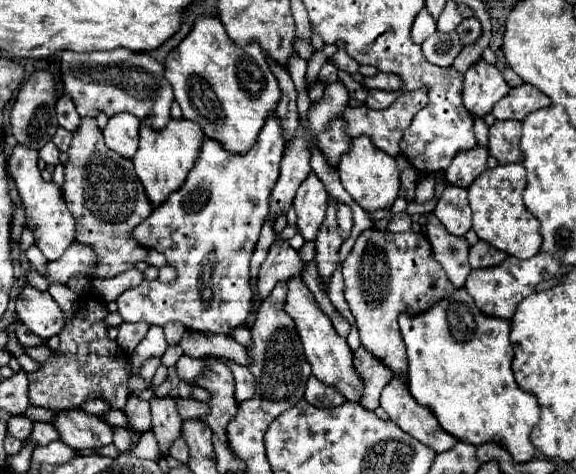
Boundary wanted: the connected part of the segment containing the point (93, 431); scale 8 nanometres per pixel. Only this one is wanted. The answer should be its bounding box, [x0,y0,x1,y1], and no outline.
[51,407,113,449]

